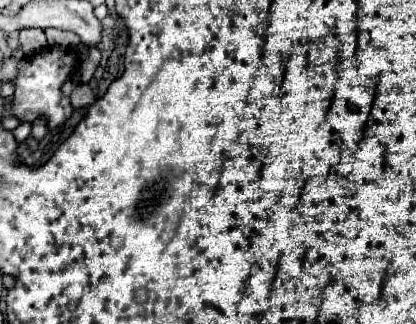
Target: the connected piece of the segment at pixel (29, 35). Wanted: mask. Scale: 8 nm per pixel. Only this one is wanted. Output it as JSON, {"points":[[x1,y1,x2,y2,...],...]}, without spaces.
{"points":[[23,29,19,33,19,41,21,41,25,55,35,55,37,51,47,47,47,39,41,29]]}

